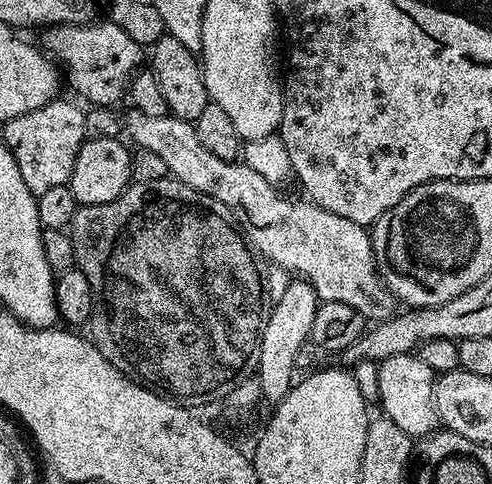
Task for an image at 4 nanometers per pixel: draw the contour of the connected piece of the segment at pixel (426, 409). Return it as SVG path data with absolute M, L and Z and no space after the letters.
M413 352L395 354L391 358L380 361L377 365L379 378L379 394L377 400L383 411L384 419L395 422L403 434L410 438L424 438L439 428L433 386L435 374L427 362L421 360L420 355Z

